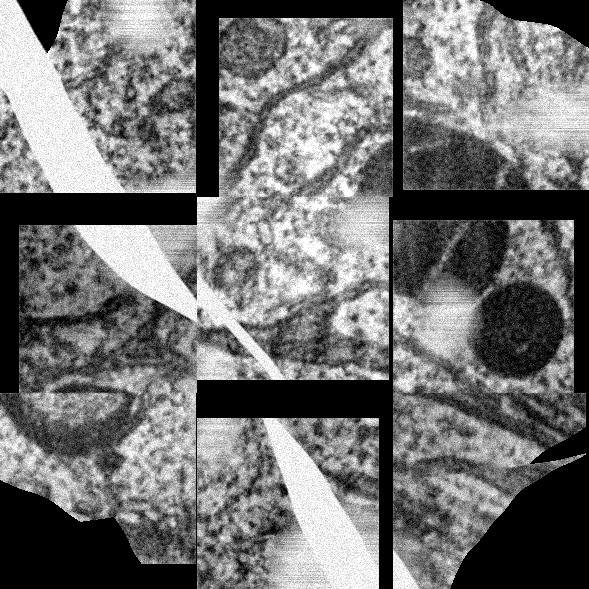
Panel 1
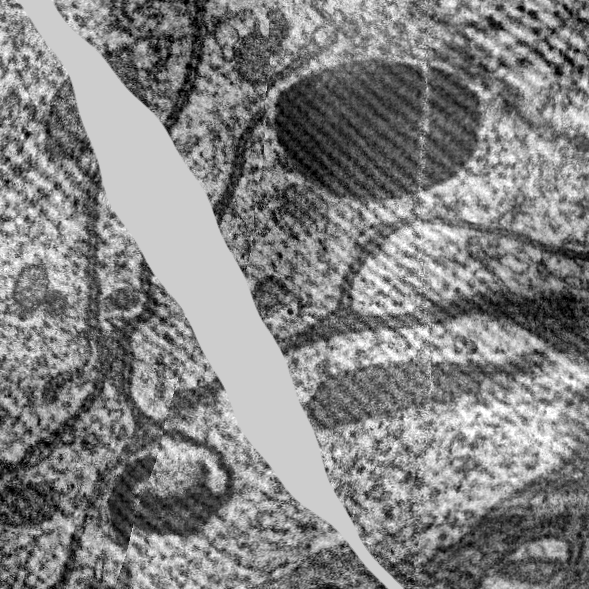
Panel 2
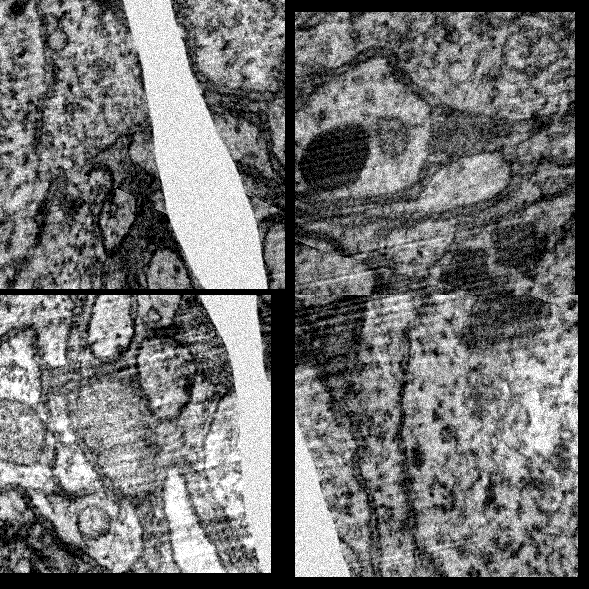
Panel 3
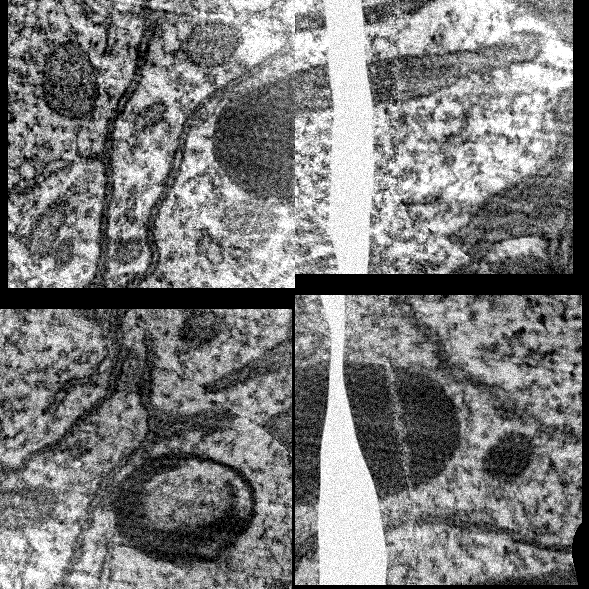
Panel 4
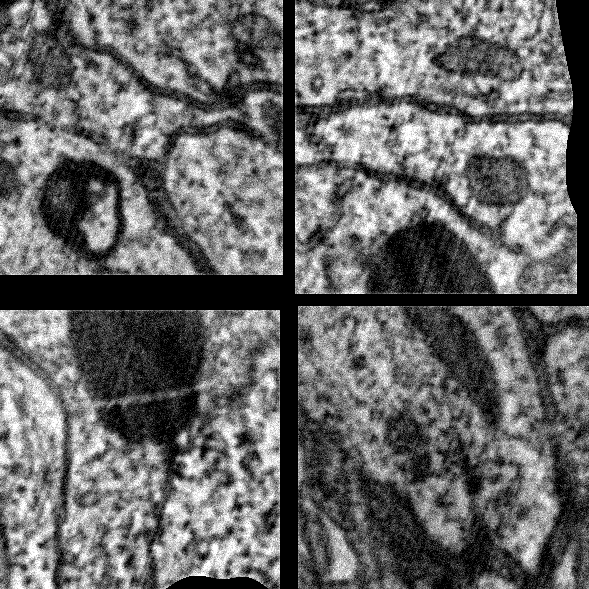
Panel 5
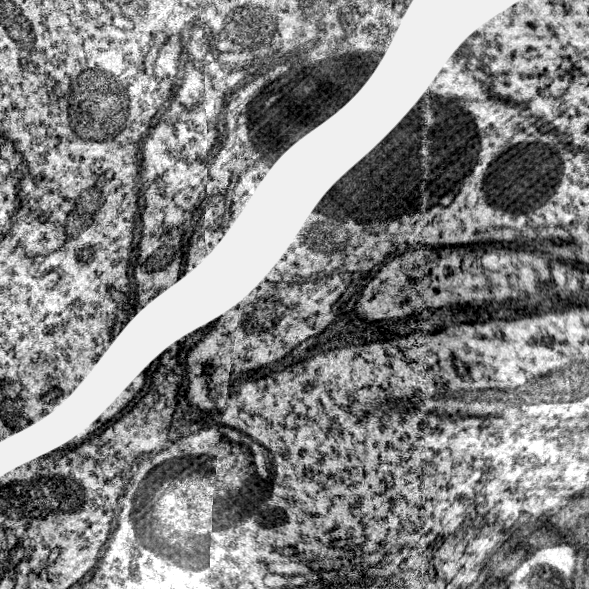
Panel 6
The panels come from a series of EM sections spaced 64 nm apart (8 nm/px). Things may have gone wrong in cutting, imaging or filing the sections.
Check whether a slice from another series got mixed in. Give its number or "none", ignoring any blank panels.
3

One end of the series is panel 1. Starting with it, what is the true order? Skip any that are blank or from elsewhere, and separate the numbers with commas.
1, 6, 4, 2, 5

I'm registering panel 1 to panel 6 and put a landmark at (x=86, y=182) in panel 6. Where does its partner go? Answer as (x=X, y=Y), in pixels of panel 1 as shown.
(x=178, y=80)

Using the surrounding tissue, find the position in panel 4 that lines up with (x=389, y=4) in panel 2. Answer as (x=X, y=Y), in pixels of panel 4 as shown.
(x=351, y=305)

